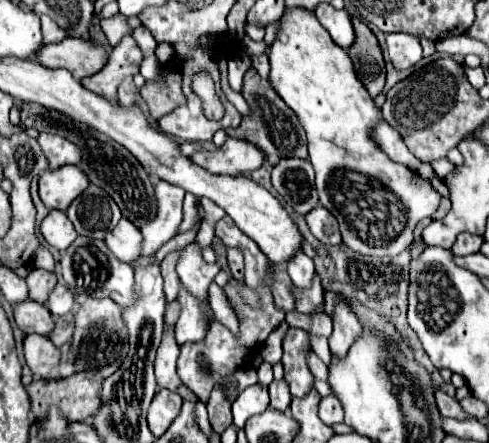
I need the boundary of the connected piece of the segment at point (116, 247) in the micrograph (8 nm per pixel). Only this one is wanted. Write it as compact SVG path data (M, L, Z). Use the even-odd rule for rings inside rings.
M122 218L118 222L118 226L106 236L106 244L114 252L116 258L126 260L126 262L134 262L136 258L140 258L142 232L130 220Z

